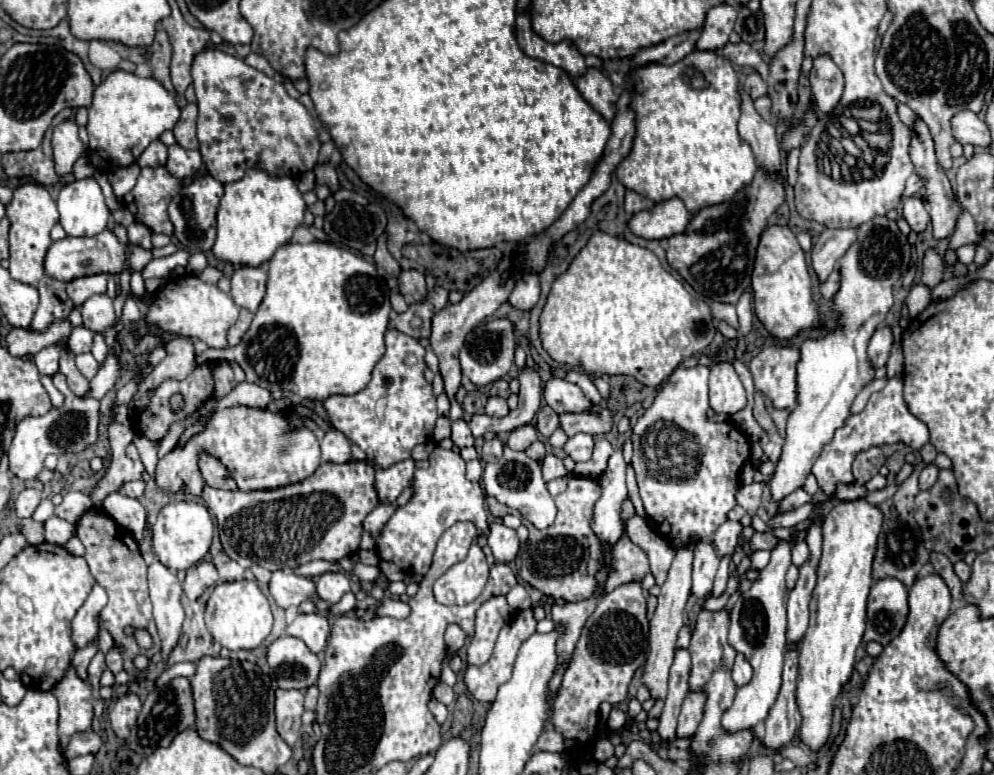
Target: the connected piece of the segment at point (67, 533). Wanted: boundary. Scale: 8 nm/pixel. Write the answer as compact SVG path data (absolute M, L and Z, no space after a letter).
M57 516L45 522L45 542L63 546L71 536L75 536L75 524L69 524L67 520L61 520Z

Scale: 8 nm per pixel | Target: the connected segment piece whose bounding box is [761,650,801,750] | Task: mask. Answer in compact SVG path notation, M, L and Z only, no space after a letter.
M793 650L785 654L781 692L765 720L765 736L761 740L765 748L779 750L785 744L789 744L797 734L801 716L797 712L795 702L795 684L797 684L797 652Z

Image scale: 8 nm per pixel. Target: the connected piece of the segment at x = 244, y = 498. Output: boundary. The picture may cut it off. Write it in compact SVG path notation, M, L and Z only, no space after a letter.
M345 462L345 464L323 464L309 480L277 488L277 490L261 490L261 492L231 492L217 490L207 486L203 490L203 500L211 514L215 514L219 524L219 536L223 550L229 558L239 562L243 568L251 568L259 564L267 570L283 570L283 564L289 568L297 568L309 560L341 560L345 556L353 556L361 542L363 520L365 516L379 506L377 492L373 488L375 468L369 462Z

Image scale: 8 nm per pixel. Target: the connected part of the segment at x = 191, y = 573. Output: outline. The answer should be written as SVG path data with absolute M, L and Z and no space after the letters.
M199 562L187 570L183 590L189 596L189 600L197 600L207 588L211 588L217 582L217 578L219 576L213 562Z

